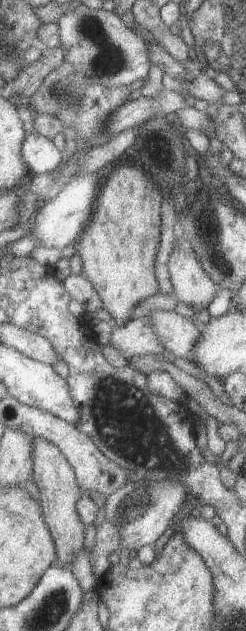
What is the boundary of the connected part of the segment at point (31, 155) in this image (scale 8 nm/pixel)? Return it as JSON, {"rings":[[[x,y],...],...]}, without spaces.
{"rings":[[[36,131],[26,136],[23,156],[33,175],[50,173],[62,163],[62,152],[49,137]]]}

